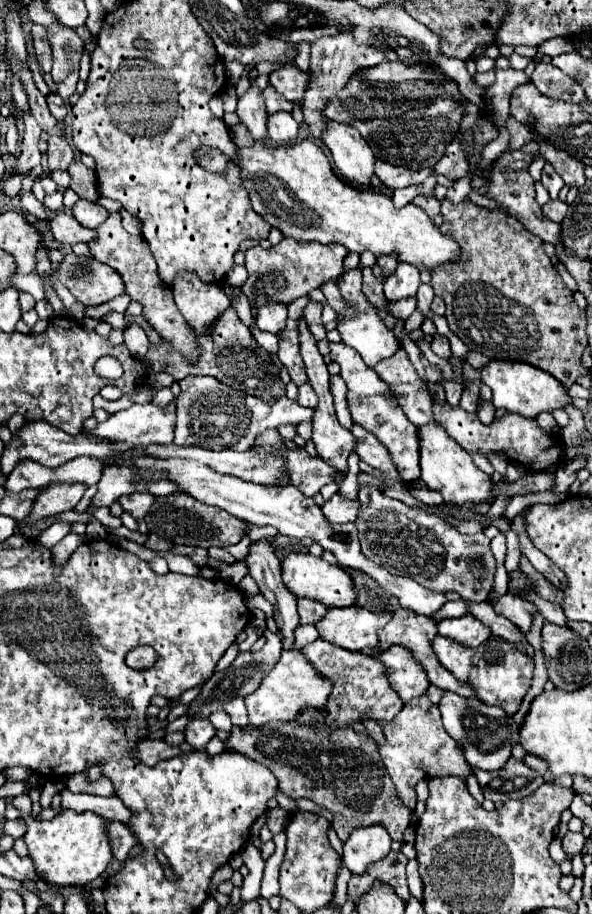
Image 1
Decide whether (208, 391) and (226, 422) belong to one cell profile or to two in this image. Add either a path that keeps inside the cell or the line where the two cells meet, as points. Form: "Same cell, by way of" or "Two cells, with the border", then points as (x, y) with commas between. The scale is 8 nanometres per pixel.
Same cell, by way of (205, 413)

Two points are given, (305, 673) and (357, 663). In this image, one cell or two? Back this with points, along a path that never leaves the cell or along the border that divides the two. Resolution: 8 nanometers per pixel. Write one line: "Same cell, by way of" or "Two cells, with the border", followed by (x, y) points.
Two cells, with the border (295, 721), (296, 717), (305, 708), (324, 709), (328, 695), (332, 692), (329, 679), (317, 674), (314, 666), (308, 660), (305, 660), (300, 651)

